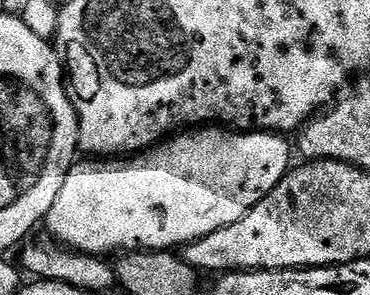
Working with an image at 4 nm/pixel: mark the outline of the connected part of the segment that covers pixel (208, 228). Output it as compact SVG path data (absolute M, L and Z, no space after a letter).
M199 126L194 130L183 130L178 134L172 135L170 138L158 143L153 148L146 149L138 154L132 155L130 158L91 158L88 159L88 164L82 164L82 162L76 162L72 164L71 169L69 170L69 174L65 178L65 182L61 186L61 191L57 193L57 199L53 201L53 206L49 210L49 214L47 215L45 221L45 228L48 228L51 231L50 239L52 241L58 242L65 249L70 249L72 252L79 252L89 256L97 256L102 258L110 257L110 252L115 252L114 254L124 254L129 252L137 252L140 250L150 250L152 252L162 253L164 251L163 248L175 248L178 249L180 246L186 246L191 243L193 240L200 240L203 236L208 236L209 234L213 234L217 230L221 230L225 226L229 226L233 222L237 222L242 218L245 213L250 210L253 206L257 206L257 202L261 202L272 190L283 181L284 176L287 175L289 169L292 167L293 161L291 161L291 152L293 156L293 148L286 144L284 137L282 135L273 133L273 132L264 132L262 130L224 130L219 126Z

